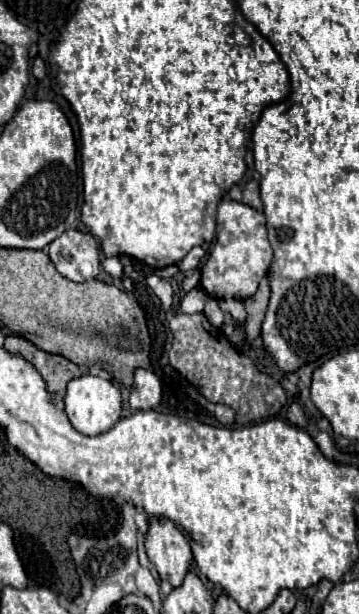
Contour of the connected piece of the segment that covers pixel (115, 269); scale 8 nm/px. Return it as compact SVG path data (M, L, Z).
M117 256L103 258L101 264L103 264L103 268L105 268L105 272L107 272L109 276L113 276L113 278L123 278L123 266L121 266L121 262L119 262Z

